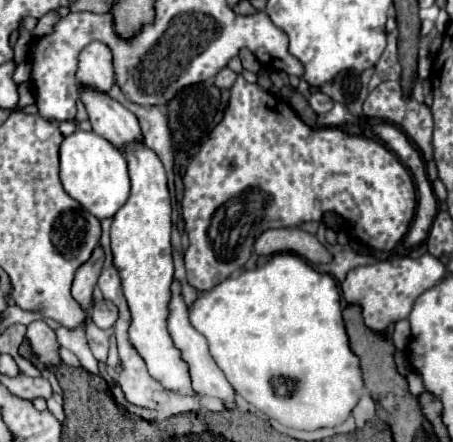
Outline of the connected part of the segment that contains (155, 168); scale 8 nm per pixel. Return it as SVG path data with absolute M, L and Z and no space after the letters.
M133 141L121 147L131 175L131 195L127 203L115 213L111 225L113 263L119 269L123 293L129 303L133 321L129 327L129 341L145 359L149 373L167 389L179 393L193 393L187 363L173 347L167 333L167 303L173 281L171 257L171 197L167 189L165 167L159 157L147 149L143 141Z

